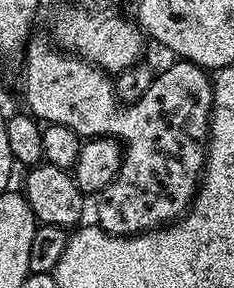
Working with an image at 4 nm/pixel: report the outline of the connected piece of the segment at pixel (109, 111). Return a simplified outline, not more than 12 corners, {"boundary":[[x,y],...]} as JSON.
{"boundary":[[32,36],[40,122],[124,148],[98,194],[118,237],[179,220],[207,163],[215,86],[176,60],[132,105],[107,70]]}

